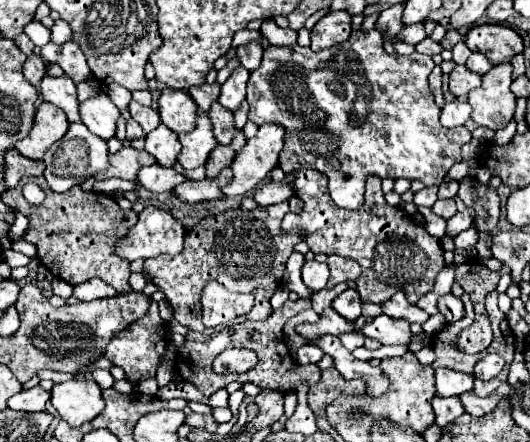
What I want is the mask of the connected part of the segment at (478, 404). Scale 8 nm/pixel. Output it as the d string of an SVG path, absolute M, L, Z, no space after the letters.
M502 384L490 396L486 396L486 398L480 398L480 396L474 394L474 390L468 390L468 392L460 394L460 402L462 402L462 406L464 406L464 410L468 414L484 416L486 412L492 412L502 398L510 398L510 394L512 394L510 384Z

